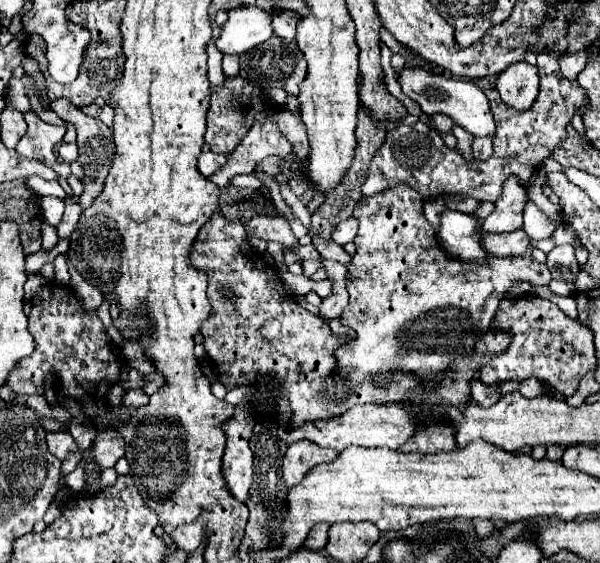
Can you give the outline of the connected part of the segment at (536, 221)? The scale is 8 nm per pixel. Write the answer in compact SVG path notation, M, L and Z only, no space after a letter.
M528 201L525 205L522 228L529 235L533 243L549 239L551 233L555 231L555 227L551 227L547 217L531 201Z

